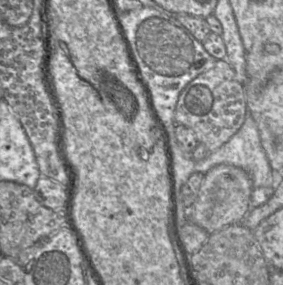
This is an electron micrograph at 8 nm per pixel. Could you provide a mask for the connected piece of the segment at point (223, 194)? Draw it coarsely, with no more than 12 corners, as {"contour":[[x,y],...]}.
{"contour":[[243,169],[203,176],[187,218],[209,234],[241,224],[254,186]]}

